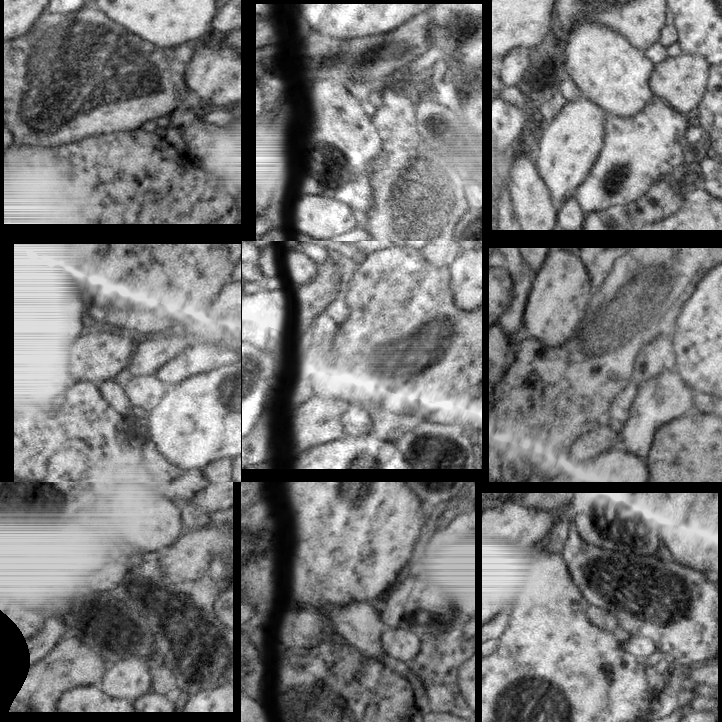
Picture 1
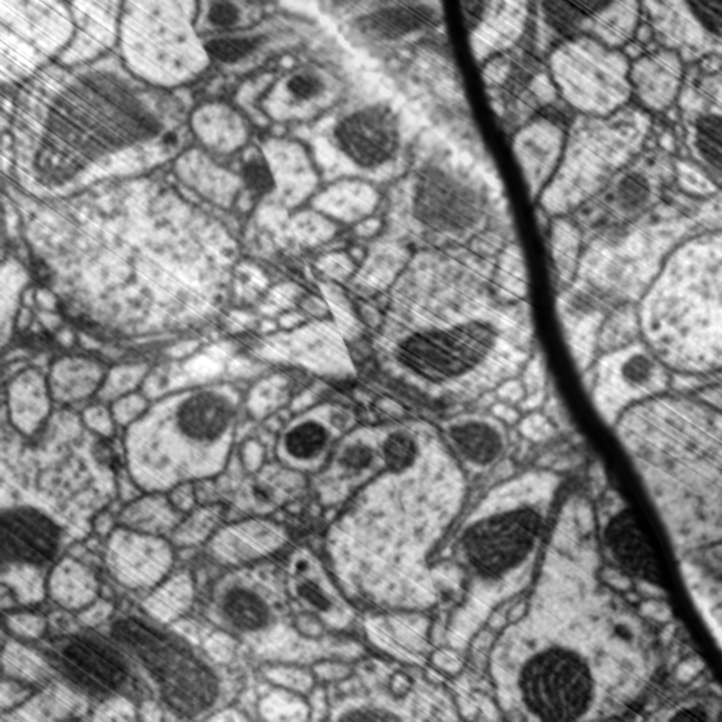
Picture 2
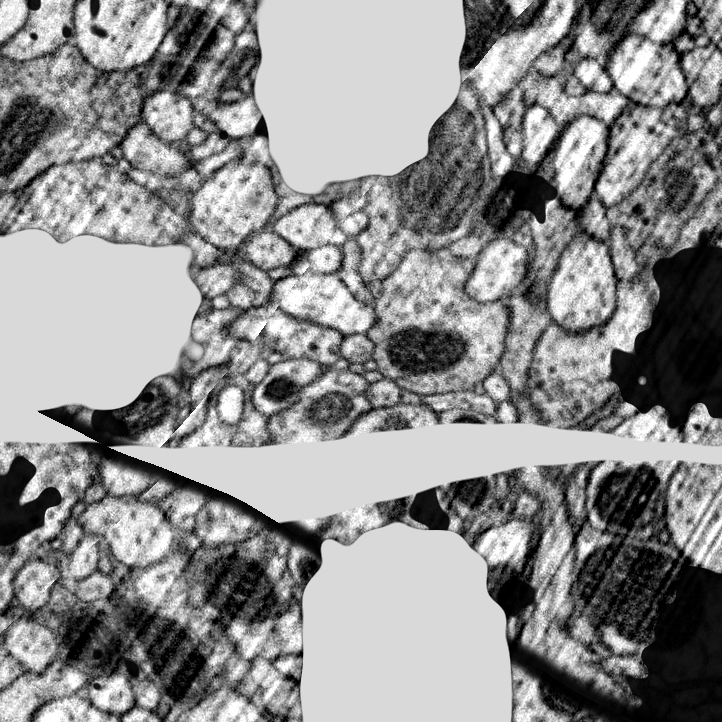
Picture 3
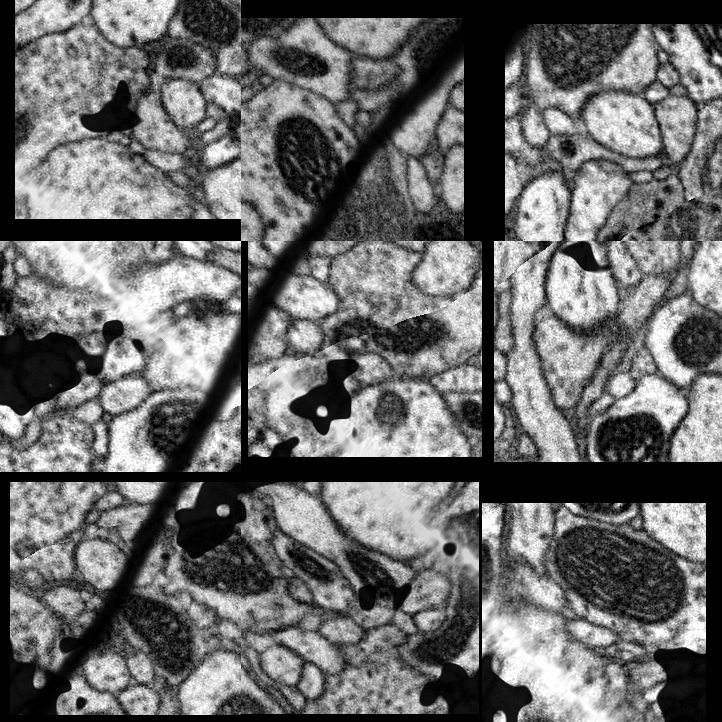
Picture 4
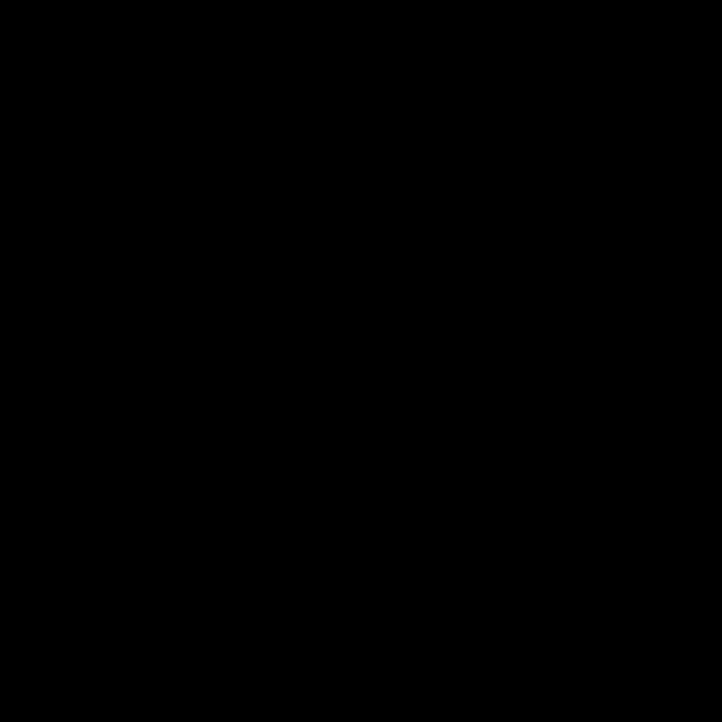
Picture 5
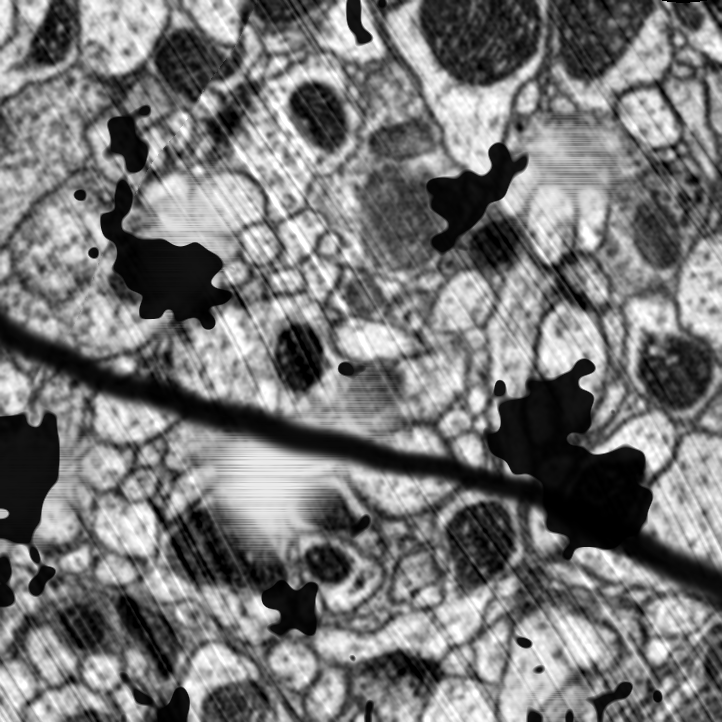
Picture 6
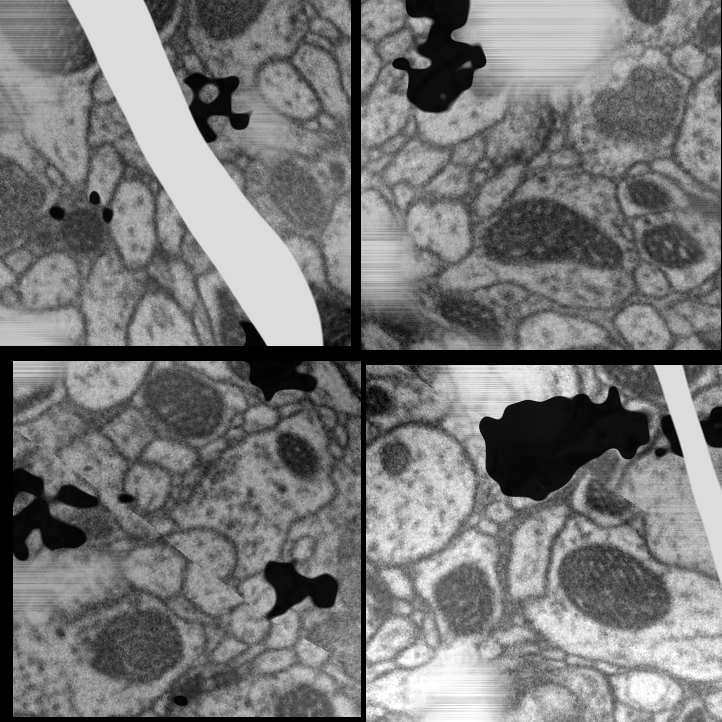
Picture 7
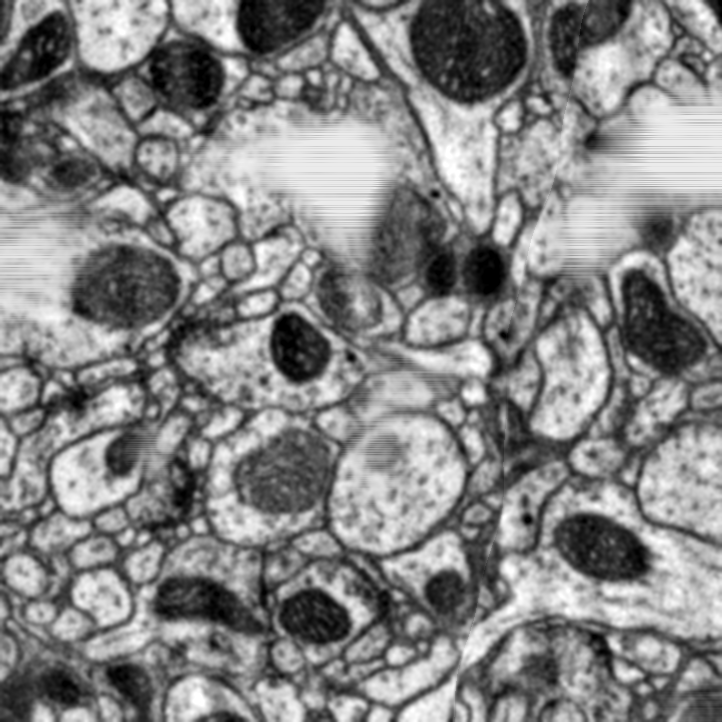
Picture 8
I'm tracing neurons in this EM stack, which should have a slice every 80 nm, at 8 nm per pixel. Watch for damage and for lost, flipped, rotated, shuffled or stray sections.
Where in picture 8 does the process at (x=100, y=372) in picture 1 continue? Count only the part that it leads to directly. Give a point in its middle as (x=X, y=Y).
(x=17, y=390)

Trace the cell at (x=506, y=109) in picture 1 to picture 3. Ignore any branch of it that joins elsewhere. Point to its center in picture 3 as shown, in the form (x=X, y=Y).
(x=539, y=128)

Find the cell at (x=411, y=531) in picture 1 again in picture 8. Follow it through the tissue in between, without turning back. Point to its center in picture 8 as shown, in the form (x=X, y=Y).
(x=401, y=479)

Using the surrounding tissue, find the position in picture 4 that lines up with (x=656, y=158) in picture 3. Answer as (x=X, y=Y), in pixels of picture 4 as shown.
(x=628, y=207)

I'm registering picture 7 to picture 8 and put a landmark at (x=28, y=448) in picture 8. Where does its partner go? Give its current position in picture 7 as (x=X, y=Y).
(x=387, y=77)

